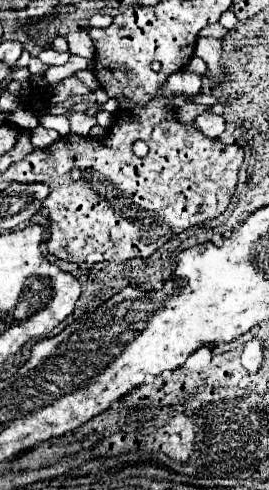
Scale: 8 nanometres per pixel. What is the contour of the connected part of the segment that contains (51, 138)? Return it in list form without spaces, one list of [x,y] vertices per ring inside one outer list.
[[[37,126],[35,130],[31,130],[31,142],[35,148],[45,148],[51,146],[55,140],[59,138],[59,134],[55,130],[47,130],[43,126]]]

